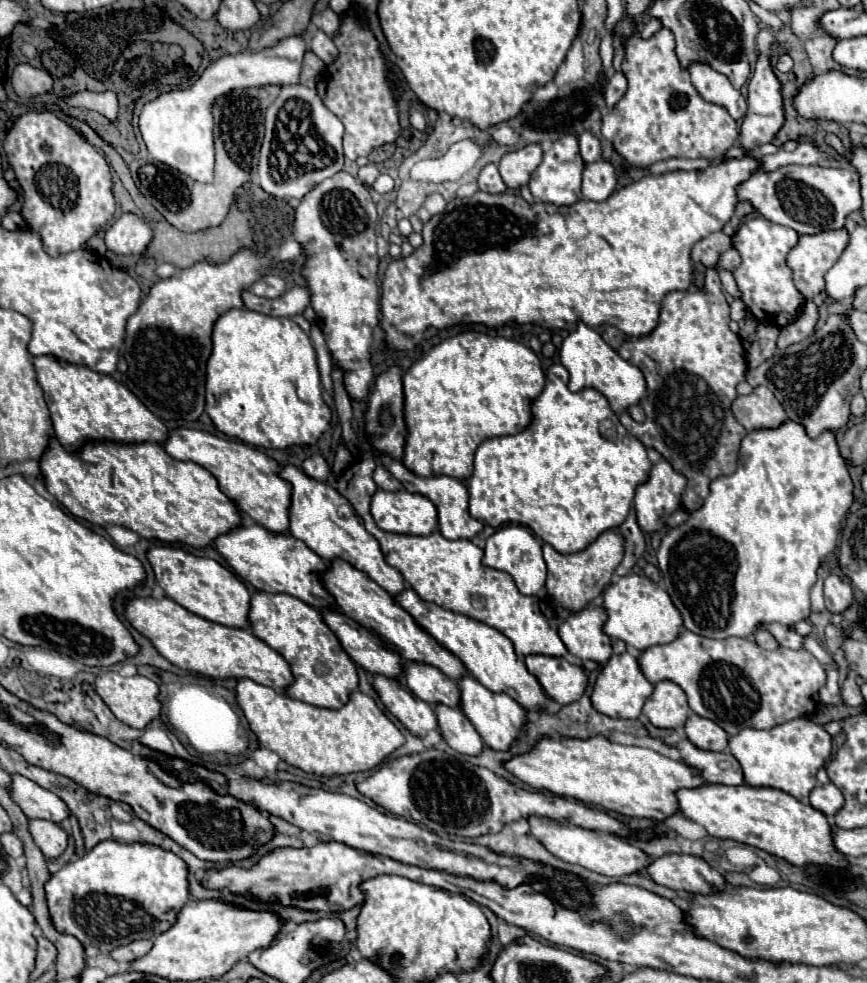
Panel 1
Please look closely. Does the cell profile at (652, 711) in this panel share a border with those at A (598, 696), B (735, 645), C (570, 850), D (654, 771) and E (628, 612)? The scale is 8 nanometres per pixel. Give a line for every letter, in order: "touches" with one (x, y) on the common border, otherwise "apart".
A: touches (646, 699)
B: touches (680, 687)
C: apart
D: apart
E: apart

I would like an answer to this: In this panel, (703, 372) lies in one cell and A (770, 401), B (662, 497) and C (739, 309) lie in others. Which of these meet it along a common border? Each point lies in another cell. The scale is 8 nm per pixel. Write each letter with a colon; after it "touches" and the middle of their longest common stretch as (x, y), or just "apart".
A: touches (734, 416)
B: touches (680, 473)
C: touches (729, 312)

